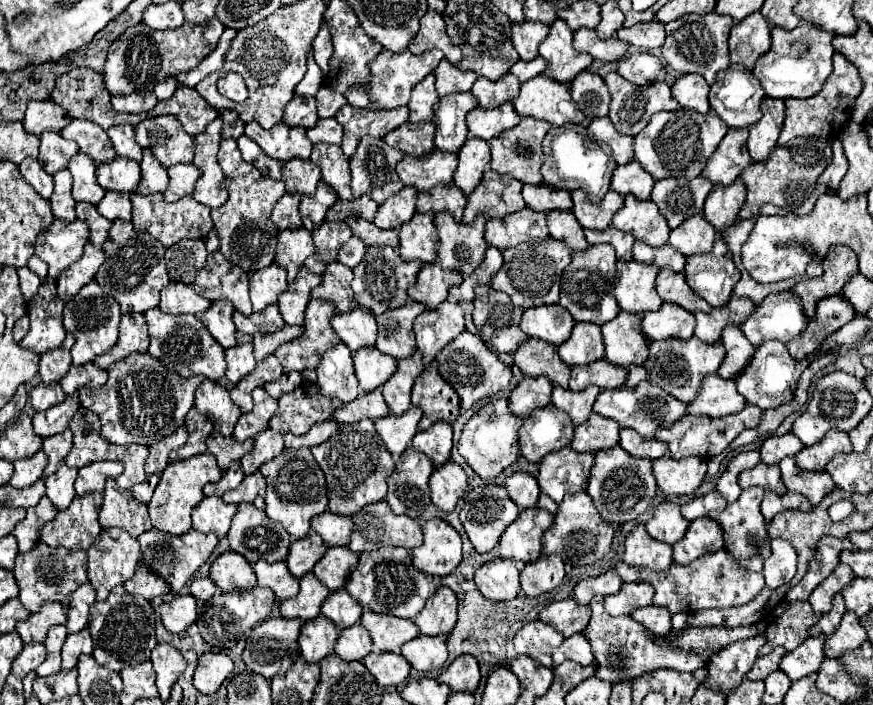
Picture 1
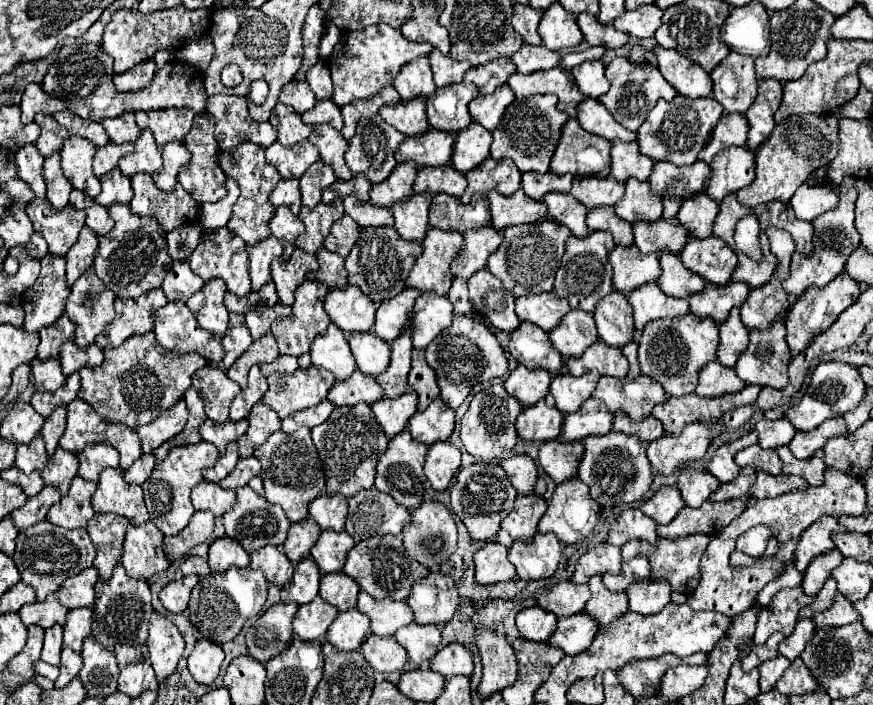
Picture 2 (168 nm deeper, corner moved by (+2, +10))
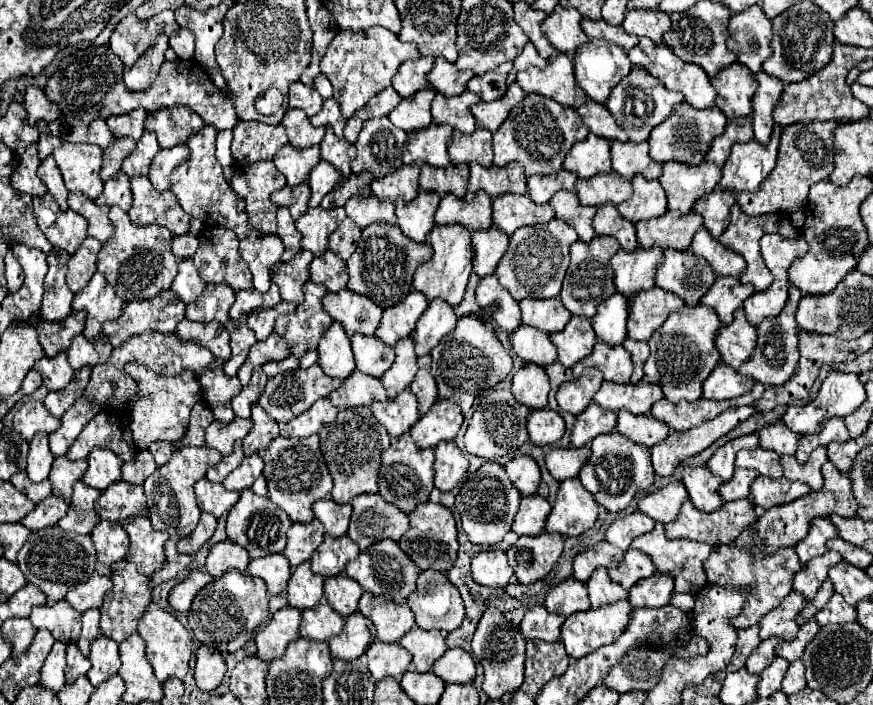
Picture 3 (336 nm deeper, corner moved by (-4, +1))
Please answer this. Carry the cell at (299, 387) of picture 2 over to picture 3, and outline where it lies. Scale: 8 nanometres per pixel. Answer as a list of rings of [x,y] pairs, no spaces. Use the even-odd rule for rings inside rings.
[[[313,365],[309,369],[297,369],[297,371],[287,371],[287,373],[279,373],[275,377],[271,377],[265,385],[263,395],[259,397],[259,405],[277,421],[291,421],[295,417],[299,417],[303,411],[307,411],[307,407],[311,407],[317,399],[329,397],[331,391],[339,389],[341,381],[327,377],[319,365]]]

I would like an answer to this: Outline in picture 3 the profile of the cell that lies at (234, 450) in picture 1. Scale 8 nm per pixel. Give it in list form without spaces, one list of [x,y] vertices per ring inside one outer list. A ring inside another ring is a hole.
[[[235,419],[233,423],[213,421],[211,427],[205,429],[207,447],[213,447],[213,449],[221,451],[223,457],[227,457],[233,451],[233,443],[237,439],[247,437],[247,433],[251,431],[251,427],[253,427],[251,419]]]

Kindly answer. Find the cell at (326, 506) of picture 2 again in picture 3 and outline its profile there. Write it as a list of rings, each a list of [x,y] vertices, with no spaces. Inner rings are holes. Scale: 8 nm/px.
[[[323,499],[313,505],[313,513],[323,523],[327,535],[341,537],[347,533],[351,519],[351,505],[339,505],[333,503],[331,499]]]

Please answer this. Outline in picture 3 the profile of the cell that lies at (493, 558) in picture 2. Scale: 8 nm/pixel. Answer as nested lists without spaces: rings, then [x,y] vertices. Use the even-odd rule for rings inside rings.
[[[481,551],[471,561],[471,577],[479,585],[499,589],[509,583],[513,571],[503,551]]]

